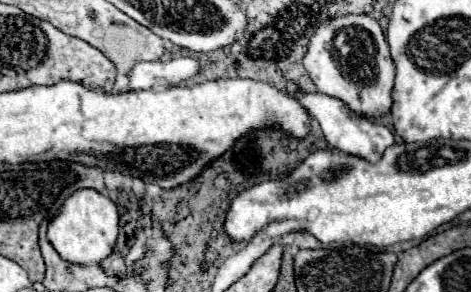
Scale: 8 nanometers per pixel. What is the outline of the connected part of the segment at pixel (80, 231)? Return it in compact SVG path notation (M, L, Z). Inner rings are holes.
M80 189L64 201L58 215L50 221L48 239L64 261L76 265L98 265L114 251L118 239L118 209L106 195L94 189Z

